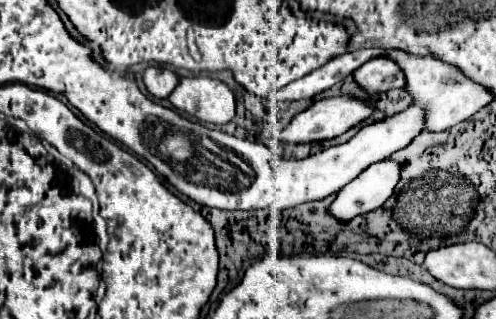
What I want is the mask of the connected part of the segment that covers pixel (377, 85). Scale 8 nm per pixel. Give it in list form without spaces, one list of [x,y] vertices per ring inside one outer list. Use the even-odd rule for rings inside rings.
[[[380,57],[364,63],[352,73],[352,77],[370,95],[386,93],[390,89],[398,89],[404,85],[404,73],[388,57]]]

